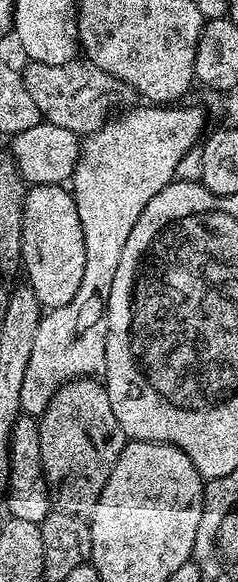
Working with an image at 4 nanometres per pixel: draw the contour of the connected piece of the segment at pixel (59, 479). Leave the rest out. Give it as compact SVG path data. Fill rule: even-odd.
M96 377L69 379L54 393L38 422L42 469L53 504L70 515L91 512L126 442L122 425L118 425L110 406L107 386Z

